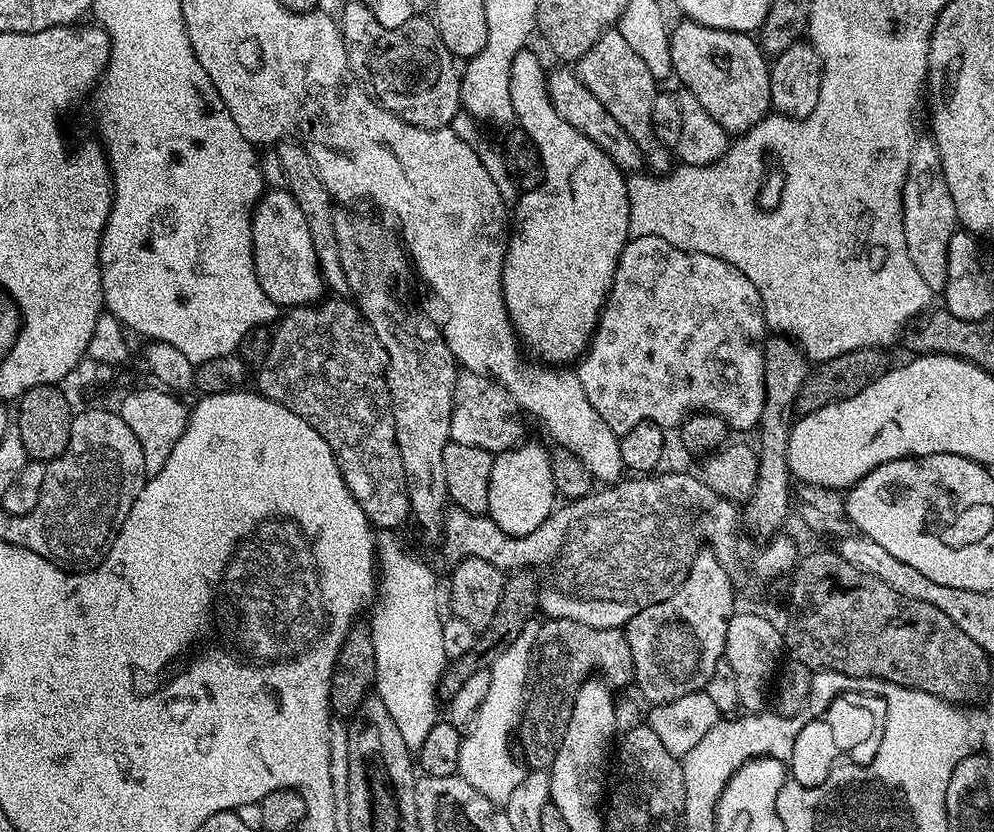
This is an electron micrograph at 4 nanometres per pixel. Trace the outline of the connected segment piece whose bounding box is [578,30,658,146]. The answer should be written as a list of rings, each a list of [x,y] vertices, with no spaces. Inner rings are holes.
[[[619,30],[603,32],[594,46],[584,49],[584,57],[578,61],[578,75],[590,94],[610,110],[614,122],[630,134],[635,144],[647,146],[654,140],[653,108],[658,81]]]

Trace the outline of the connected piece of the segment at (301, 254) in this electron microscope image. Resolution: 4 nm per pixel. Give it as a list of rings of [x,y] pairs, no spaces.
[[[265,191],[252,211],[252,236],[254,270],[266,298],[287,310],[317,303],[325,295],[324,276],[314,254],[314,238],[310,238],[306,216],[291,192]]]

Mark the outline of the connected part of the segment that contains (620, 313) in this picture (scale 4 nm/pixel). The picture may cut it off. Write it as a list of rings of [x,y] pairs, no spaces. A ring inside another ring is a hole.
[[[638,236],[629,239],[624,245],[616,267],[616,277],[611,290],[608,291],[608,298],[604,301],[604,311],[600,313],[600,322],[592,334],[590,355],[583,361],[585,364],[580,369],[575,369],[574,375],[580,381],[586,398],[590,398],[598,414],[604,416],[604,421],[617,434],[629,432],[634,426],[646,423],[658,424],[665,430],[671,430],[674,426],[676,428],[684,424],[695,413],[720,416],[732,430],[736,428],[755,429],[759,425],[764,404],[764,350],[762,345],[765,339],[764,304],[760,301],[760,291],[756,289],[754,282],[750,282],[750,278],[746,278],[746,274],[742,274],[742,270],[730,266],[730,262],[722,262],[722,258],[710,258],[710,254],[687,252],[657,236]]]

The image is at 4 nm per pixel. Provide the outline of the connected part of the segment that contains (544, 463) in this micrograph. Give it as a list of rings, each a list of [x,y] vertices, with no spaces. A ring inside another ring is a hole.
[[[528,443],[509,448],[494,460],[494,483],[488,495],[488,506],[494,513],[496,524],[505,530],[531,530],[542,526],[544,519],[558,504],[549,449]]]

